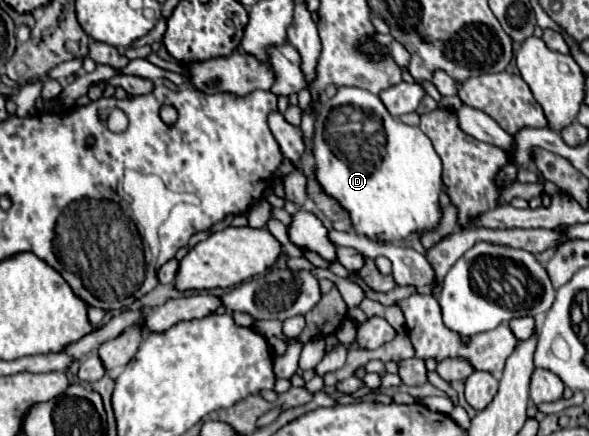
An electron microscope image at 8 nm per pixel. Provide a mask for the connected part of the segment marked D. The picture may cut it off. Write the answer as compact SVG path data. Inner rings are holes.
M338 88L334 98L328 98L316 116L316 132L312 154L316 160L316 182L322 192L334 198L346 212L352 222L352 230L374 242L390 244L404 242L408 236L424 232L434 232L442 220L440 192L442 192L442 162L432 146L432 140L414 126L408 126L396 120L380 96L362 90L362 88ZM366 122L378 122L376 132L366 130Z

